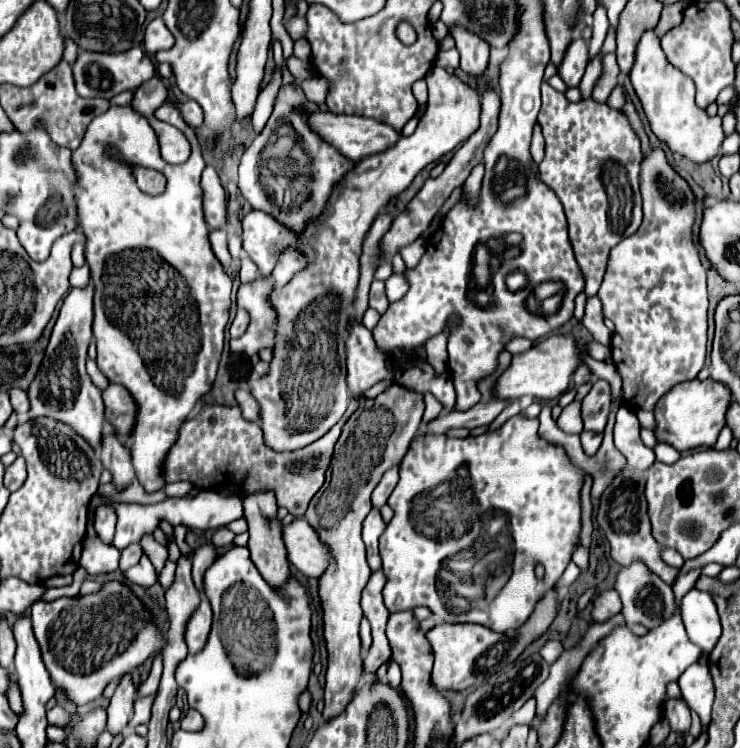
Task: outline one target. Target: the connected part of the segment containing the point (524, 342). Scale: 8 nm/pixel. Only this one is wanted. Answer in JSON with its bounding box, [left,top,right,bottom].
[506,338,532,356]

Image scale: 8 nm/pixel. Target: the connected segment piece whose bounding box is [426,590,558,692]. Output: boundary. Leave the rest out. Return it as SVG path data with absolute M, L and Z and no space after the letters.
M548 590L542 602L538 602L534 614L530 616L530 622L522 626L520 630L512 632L508 630L506 634L496 634L490 628L484 628L480 624L438 624L432 630L426 632L426 640L432 646L434 652L434 668L432 668L432 684L438 690L468 690L476 684L476 674L478 674L478 686L484 684L492 676L492 666L494 674L506 672L514 660L524 652L528 644L532 644L538 636L542 636L552 620L558 614L558 594L554 590Z

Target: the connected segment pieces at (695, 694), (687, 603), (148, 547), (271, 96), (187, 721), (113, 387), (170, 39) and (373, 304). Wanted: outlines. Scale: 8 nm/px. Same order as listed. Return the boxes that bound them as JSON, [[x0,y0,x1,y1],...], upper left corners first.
[[678,664,714,726],[680,588,722,650],[140,532,168,572],[252,67,282,134],[182,708,204,732],[104,384,138,438],[144,18,174,56],[370,280,390,314]]

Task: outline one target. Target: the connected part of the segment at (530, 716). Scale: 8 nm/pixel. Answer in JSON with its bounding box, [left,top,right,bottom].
[510,698,536,724]

